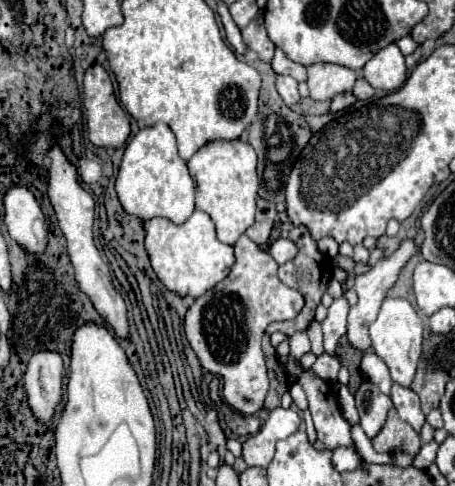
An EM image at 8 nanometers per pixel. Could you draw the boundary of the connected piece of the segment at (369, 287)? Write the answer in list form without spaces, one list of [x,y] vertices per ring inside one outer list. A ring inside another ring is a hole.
[[[405,238],[391,256],[381,258],[381,260],[379,260],[371,270],[367,270],[365,274],[355,276],[355,286],[353,286],[353,288],[355,288],[357,296],[359,296],[359,300],[357,300],[355,306],[351,306],[351,310],[349,310],[349,320],[347,320],[347,322],[349,322],[349,324],[347,324],[347,338],[349,338],[351,346],[355,346],[355,348],[359,348],[359,350],[367,350],[367,348],[369,348],[371,340],[369,340],[367,328],[369,328],[369,324],[375,320],[375,316],[377,316],[377,312],[379,312],[379,308],[381,308],[381,302],[385,300],[389,288],[395,286],[395,282],[397,282],[403,266],[411,260],[411,256],[413,256],[415,252],[417,252],[415,242],[413,242],[411,238]]]

